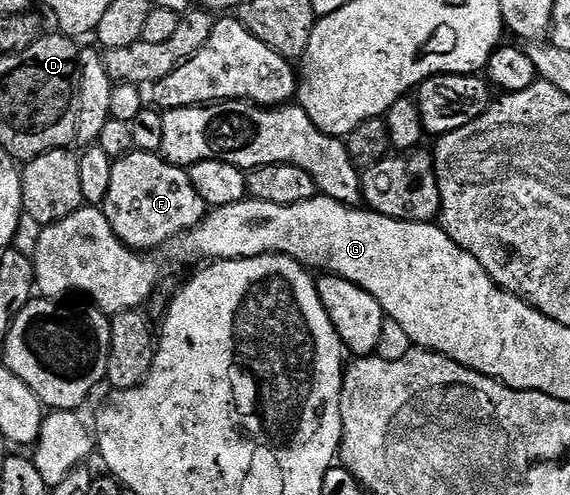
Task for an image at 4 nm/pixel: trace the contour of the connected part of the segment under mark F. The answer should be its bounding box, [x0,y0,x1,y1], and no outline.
[102,151,210,253]

